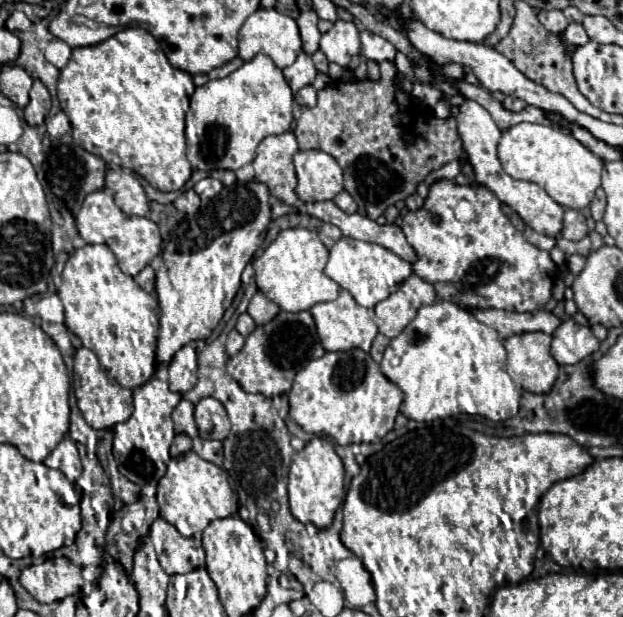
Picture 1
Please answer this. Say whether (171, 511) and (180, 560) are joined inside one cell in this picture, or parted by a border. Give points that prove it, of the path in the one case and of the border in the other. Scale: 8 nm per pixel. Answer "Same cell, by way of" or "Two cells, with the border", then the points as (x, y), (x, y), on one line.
Two cells, with the border (159, 517), (174, 526), (182, 536), (192, 538)

